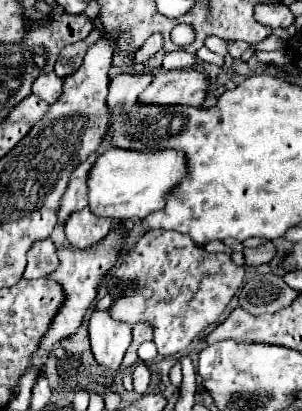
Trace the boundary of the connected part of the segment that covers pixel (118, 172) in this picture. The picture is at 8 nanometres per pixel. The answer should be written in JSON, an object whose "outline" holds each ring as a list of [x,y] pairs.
{"outline":[[[104,150],[88,174],[88,208],[96,216],[112,220],[142,220],[164,206],[164,196],[186,176],[186,158],[176,150],[136,152]]]}

